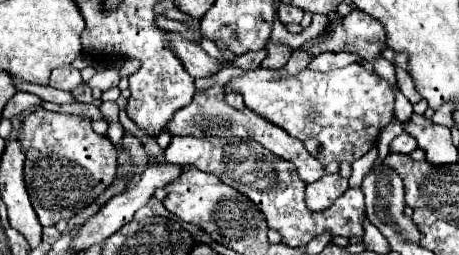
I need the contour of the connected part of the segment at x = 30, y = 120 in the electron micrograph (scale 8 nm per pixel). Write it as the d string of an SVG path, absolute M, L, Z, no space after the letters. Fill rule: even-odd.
M37 109L21 121L17 141L21 143L21 149L25 153L25 169L23 169L25 187L31 197L31 205L33 205L43 227L57 225L61 219L67 221L67 219L75 217L77 213L81 213L117 177L117 149L115 149L115 145L107 137L97 135L91 127L91 119L87 119L87 117L51 113L45 109Z

